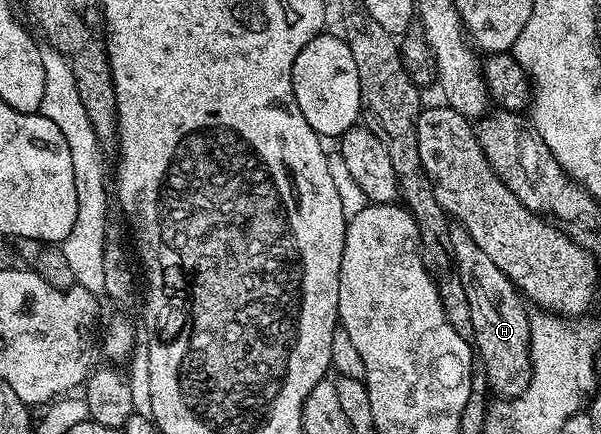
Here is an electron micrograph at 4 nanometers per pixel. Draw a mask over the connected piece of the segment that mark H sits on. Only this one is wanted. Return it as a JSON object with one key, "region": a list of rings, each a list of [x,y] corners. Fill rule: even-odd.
{"region":[[[459,224],[450,225],[451,232],[451,252],[453,253],[453,263],[457,266],[459,280],[463,280],[463,292],[467,292],[467,304],[471,304],[471,328],[473,329],[472,345],[475,347],[476,357],[483,367],[487,380],[488,389],[494,390],[501,400],[512,400],[527,388],[527,384],[533,375],[533,365],[529,355],[529,320],[530,311],[525,311],[527,307],[526,299],[520,290],[514,286],[513,281],[504,274],[491,261],[491,256],[471,240],[471,236]]]}

